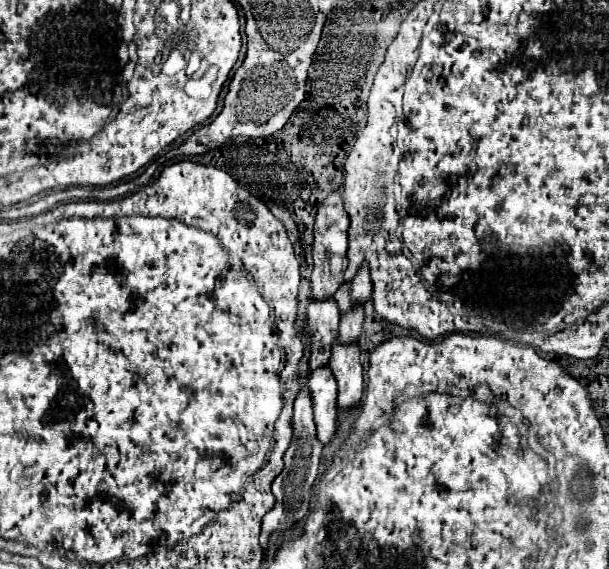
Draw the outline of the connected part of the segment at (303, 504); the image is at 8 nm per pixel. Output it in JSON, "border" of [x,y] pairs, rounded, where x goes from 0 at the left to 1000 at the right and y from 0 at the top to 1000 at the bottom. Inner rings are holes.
{"border":[[[496,663],[496,677],[493,687],[486,694],[483,705],[483,733],[479,733],[479,779],[466,796],[466,824],[463,831],[447,845],[447,866],[453,873],[453,888],[447,898],[440,898],[430,912],[430,965],[437,968],[440,961],[440,940],[447,933],[470,933],[476,930],[483,919],[496,916],[509,895],[509,859],[512,849],[522,835],[522,814],[525,814],[525,796],[532,789],[532,782],[525,779],[522,764],[519,764],[519,743],[516,743],[516,719],[512,719],[512,694],[509,684],[502,677],[502,663]]]}

